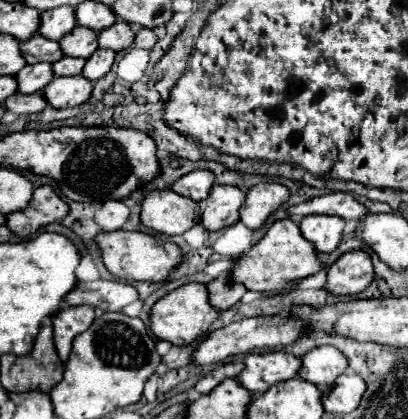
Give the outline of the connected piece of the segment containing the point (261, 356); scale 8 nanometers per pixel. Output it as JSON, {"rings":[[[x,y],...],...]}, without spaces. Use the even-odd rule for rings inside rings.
{"rings":[[[264,351],[248,353],[244,357],[244,369],[238,375],[238,381],[250,393],[264,393],[274,383],[296,377],[300,359],[284,351]]]}

